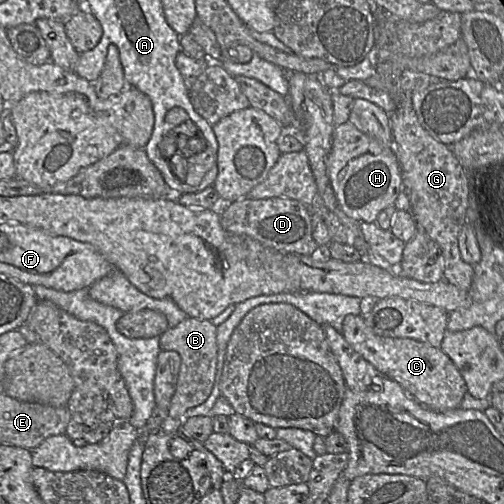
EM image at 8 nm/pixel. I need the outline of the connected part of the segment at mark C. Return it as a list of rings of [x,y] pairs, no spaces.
[[[362,315],[345,316],[341,333],[348,344],[382,376],[399,383],[424,407],[436,412],[459,409],[467,386],[453,361],[440,348],[410,338],[379,336],[367,326]]]

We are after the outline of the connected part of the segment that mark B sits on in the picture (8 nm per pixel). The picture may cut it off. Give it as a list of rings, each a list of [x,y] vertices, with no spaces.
[[[187,317],[162,333],[159,345],[162,351],[175,351],[181,358],[179,376],[167,415],[184,420],[187,410],[201,405],[211,394],[217,365],[217,327],[211,320]]]

